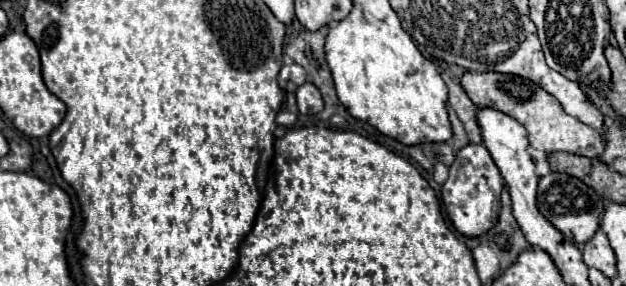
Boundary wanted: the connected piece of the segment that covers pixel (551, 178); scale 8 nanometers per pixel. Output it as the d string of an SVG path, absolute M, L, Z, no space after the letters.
M549 173L549 175L539 179L537 209L557 231L563 233L565 239L573 241L575 245L583 245L599 229L601 213L605 209L605 199L601 199L591 187L587 187L583 181L579 181L571 175Z

